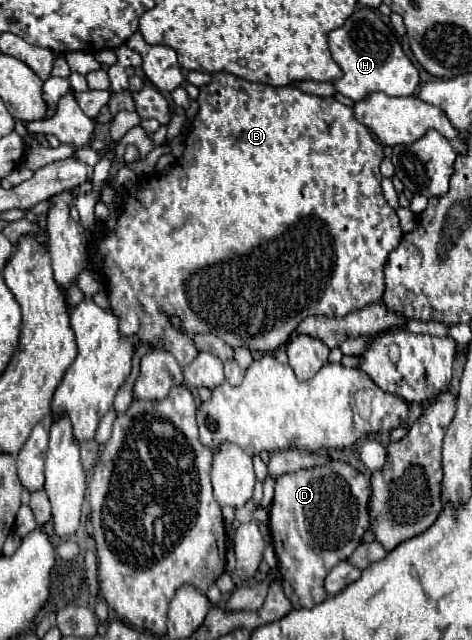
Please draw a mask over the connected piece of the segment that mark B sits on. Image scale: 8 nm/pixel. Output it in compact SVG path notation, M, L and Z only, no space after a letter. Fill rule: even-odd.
M215 73L211 83L199 89L199 113L193 119L193 129L187 135L185 149L177 165L167 175L151 175L135 181L129 191L123 195L117 227L111 231L103 227L103 235L93 239L95 257L99 259L97 275L103 279L109 303L113 313L119 319L119 333L125 337L137 337L139 345L149 345L153 349L169 351L179 365L189 365L197 357L195 335L211 333L221 337L233 349L247 347L251 351L275 351L287 343L297 325L309 315L323 317L345 317L351 311L357 311L369 303L375 303L383 297L385 281L383 271L389 261L389 253L399 247L403 231L399 227L397 213L387 205L381 191L381 173L379 163L383 155L381 143L375 135L361 125L351 107L341 105L333 97L317 97L303 93L297 87L269 87L263 83L251 83L229 73ZM297 225L299 225L299 267L297 267ZM171 317L181 319L181 327L173 327Z

